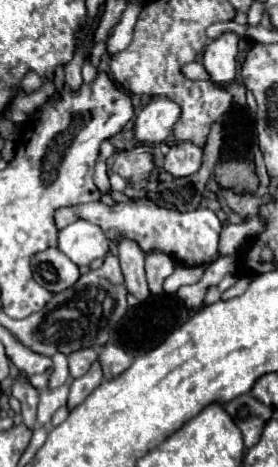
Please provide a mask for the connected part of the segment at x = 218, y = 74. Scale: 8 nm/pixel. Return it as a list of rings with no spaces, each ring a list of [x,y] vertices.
[[[232,32],[222,34],[210,42],[204,50],[204,68],[210,74],[210,80],[222,86],[230,86],[236,76],[236,54],[238,54],[238,36]]]

